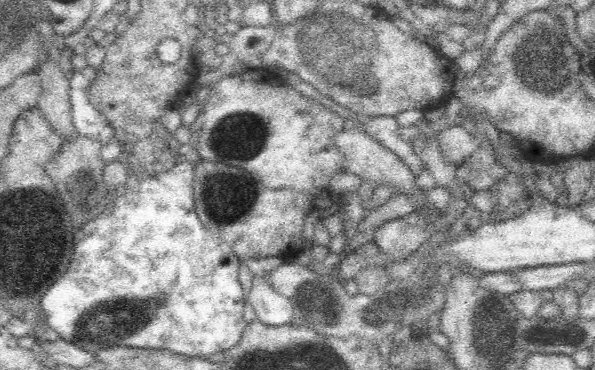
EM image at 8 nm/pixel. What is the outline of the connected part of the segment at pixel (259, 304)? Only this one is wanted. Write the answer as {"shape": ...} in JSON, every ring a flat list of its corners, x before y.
{"shape":[[257,277,248,294,248,301,253,305,257,319,265,325,285,325,293,317,293,306,289,298,275,291,265,277]]}

